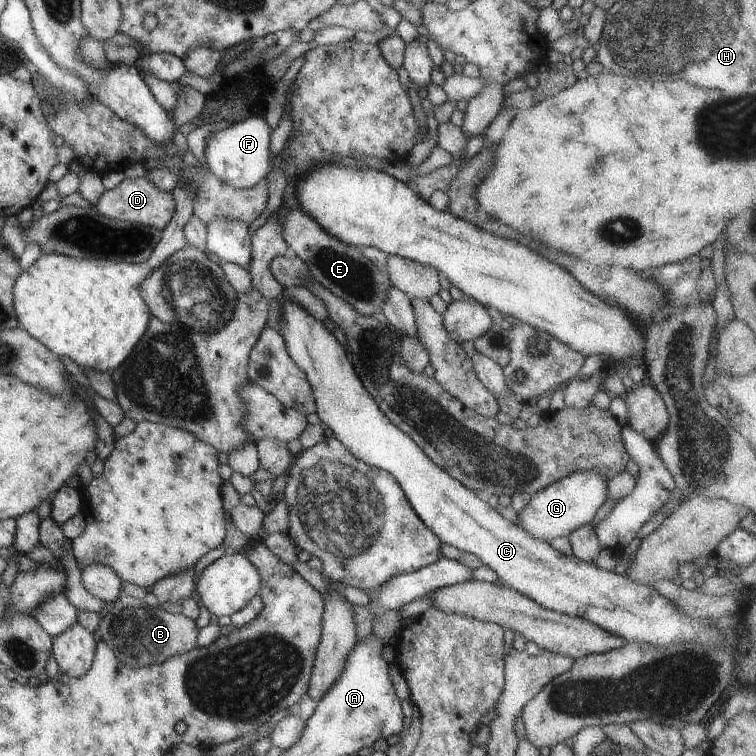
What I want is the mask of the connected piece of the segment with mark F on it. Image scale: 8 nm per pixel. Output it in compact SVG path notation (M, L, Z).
M251 113L248 118L231 124L220 131L211 132L212 138L205 140L204 160L208 170L234 188L246 189L256 186L264 176L270 173L270 134L265 117L259 113Z

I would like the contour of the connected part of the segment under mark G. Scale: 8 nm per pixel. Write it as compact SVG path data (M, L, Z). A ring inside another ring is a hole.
M596 468L578 470L531 495L526 508L518 513L516 524L538 540L549 542L552 538L568 537L576 528L592 523L598 508L607 499L607 484L606 478Z

